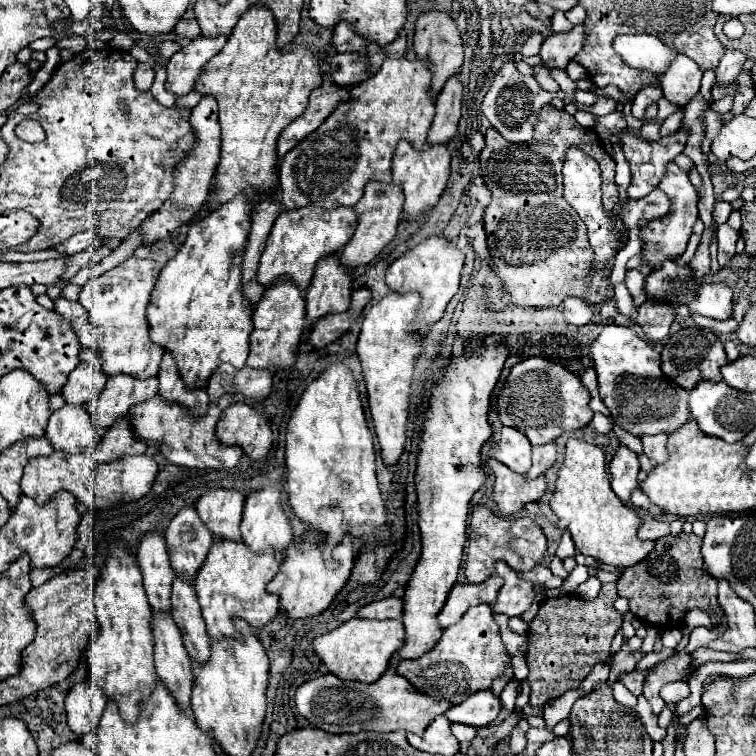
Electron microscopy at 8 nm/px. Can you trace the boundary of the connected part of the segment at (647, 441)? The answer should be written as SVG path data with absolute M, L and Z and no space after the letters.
M660 432L660 434L654 434L654 436L648 436L648 434L642 434L640 440L642 440L642 446L644 446L644 454L654 462L654 464L662 464L668 456L666 452L666 432Z

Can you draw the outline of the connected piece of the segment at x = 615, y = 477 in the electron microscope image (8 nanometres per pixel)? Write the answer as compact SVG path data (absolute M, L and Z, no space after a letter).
M620 446L610 462L610 476L612 476L612 490L614 494L626 504L630 502L632 490L638 488L638 458L626 446Z

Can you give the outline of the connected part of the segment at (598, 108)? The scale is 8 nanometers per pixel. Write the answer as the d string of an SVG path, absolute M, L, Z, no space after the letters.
M594 93L598 96L597 102L591 107L591 113L596 117L605 116L616 110L617 102L612 98L600 97L598 94Z

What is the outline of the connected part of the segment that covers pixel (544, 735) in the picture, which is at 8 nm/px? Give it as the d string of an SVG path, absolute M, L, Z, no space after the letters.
M530 728L530 730L526 732L526 740L528 740L528 742L534 742L534 744L546 742L546 740L550 740L550 736L554 736L554 732L548 732L548 730L536 730L536 728Z

